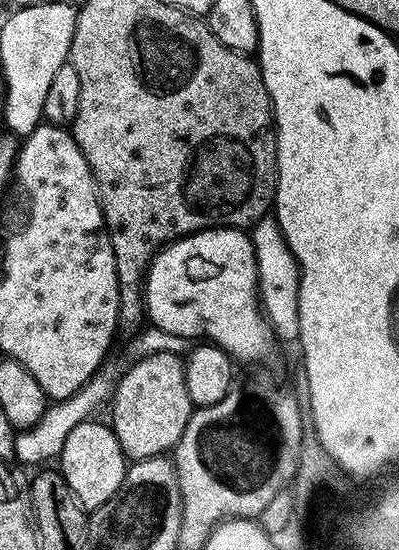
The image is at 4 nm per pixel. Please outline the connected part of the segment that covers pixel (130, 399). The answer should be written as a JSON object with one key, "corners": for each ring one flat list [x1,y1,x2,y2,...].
{"corners":[[158,351,137,361,124,373,119,383,114,384,109,400,109,426,124,456,131,461,154,455,166,456,181,441,193,410,189,389,185,389,184,360,176,352]]}

